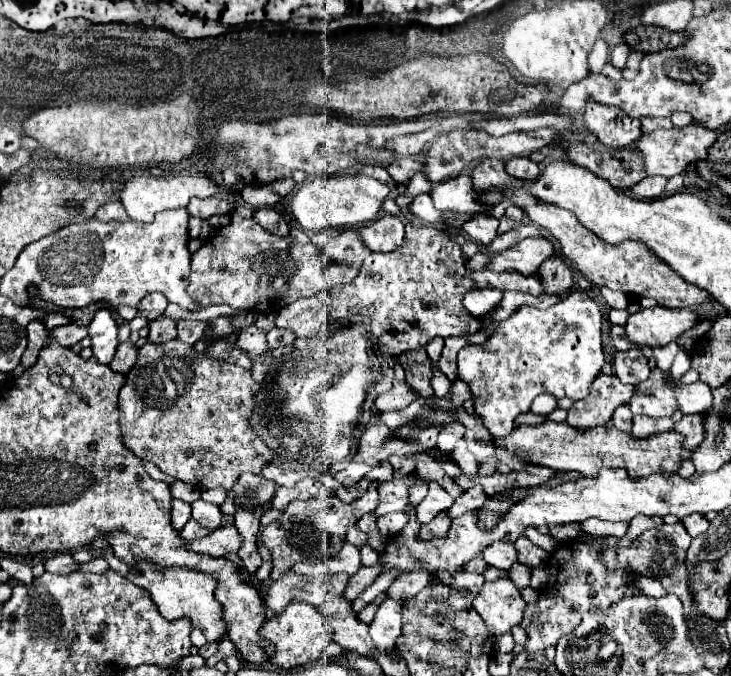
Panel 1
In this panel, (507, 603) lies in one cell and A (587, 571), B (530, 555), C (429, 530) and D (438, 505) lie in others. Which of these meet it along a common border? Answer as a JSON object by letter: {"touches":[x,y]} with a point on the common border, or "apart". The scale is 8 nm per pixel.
{"A":{"touches":[523,614]},"B":"apart","C":"apart","D":"apart"}

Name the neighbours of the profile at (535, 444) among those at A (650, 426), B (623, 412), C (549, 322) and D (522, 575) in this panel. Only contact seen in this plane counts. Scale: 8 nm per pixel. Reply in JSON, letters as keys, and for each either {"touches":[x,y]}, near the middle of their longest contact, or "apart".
{"A":{"touches":[649,436]},"B":{"touches":[618,428]},"C":{"touches":[504,436]},"D":"apart"}

